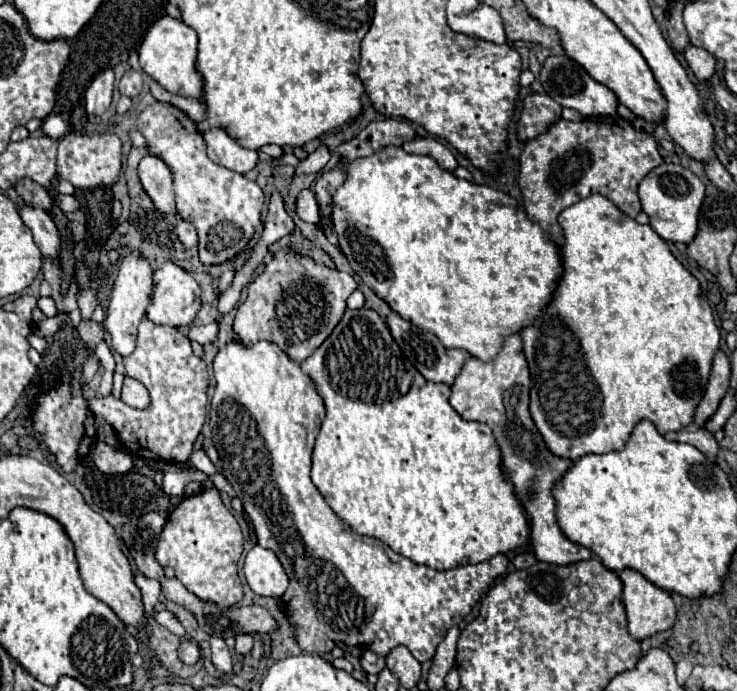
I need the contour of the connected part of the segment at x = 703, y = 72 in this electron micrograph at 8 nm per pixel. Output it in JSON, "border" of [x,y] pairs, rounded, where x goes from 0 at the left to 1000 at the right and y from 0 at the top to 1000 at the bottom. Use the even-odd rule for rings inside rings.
{"border":[[[934,65],[931,74],[928,74],[928,82],[934,88],[934,97],[939,100],[939,106],[944,109],[944,114],[950,120],[961,120],[966,106],[969,106],[969,97],[972,97],[972,85],[958,74],[958,71],[950,71],[950,68],[942,68],[942,65]]]}

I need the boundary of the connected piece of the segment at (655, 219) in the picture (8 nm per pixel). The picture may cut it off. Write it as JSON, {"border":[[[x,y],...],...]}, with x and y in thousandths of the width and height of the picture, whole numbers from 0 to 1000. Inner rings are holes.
{"border":[[[898,236],[885,245],[868,265],[866,282],[874,308],[882,314],[885,331],[904,349],[912,352],[939,352],[947,331],[947,308],[955,291],[955,265],[931,242],[915,236]]]}

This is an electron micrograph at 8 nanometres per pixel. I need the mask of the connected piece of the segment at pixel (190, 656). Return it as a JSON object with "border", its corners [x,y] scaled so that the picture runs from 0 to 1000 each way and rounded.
{"border":[[[247,928],[242,936],[242,951],[248,959],[262,962],[274,951],[274,939],[266,928]]]}

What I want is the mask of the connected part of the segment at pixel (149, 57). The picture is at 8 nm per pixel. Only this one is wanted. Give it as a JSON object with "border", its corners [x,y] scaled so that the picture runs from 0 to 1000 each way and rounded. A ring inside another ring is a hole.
{"border":[[[223,22],[214,30],[209,30],[201,39],[201,48],[193,56],[193,65],[187,71],[190,80],[190,97],[214,117],[223,129],[233,135],[244,135],[250,140],[274,140],[274,114],[266,103],[266,65],[269,54],[261,39],[255,39],[247,27]]]}

